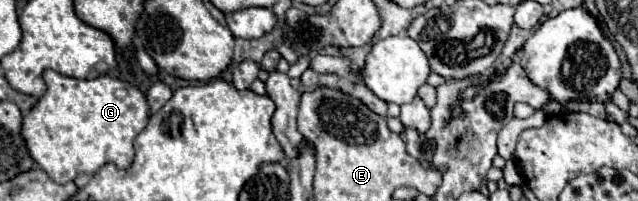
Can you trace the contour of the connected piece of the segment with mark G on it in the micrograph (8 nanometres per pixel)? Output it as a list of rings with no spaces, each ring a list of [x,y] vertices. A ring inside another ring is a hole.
[[[54,70],[42,72],[46,92],[38,98],[34,108],[22,120],[22,138],[26,140],[26,148],[32,160],[56,182],[66,184],[76,178],[76,174],[96,174],[104,164],[112,162],[118,168],[128,168],[134,158],[134,138],[144,130],[148,124],[150,112],[146,104],[146,96],[132,84],[122,82],[112,76],[98,76],[92,80],[76,80],[62,76]]]

